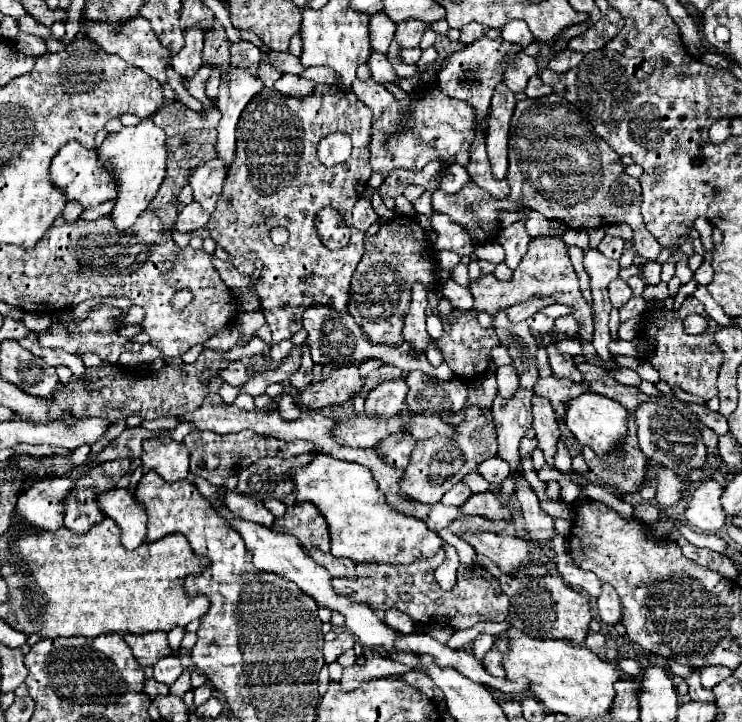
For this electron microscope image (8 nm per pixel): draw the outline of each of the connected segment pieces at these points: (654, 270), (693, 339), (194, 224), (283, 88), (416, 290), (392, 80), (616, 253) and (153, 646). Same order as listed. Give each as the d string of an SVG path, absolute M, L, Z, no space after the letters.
M648 260L644 264L644 280L648 284L660 284L660 264L654 260Z
M686 298L678 314L670 312L666 316L652 316L652 314L644 316L644 320L646 320L644 332L654 342L652 344L654 354L652 354L650 364L660 372L660 378L664 382L668 382L670 386L680 386L682 390L696 394L708 402L710 398L714 398L718 394L716 376L718 376L718 370L722 364L722 352L718 350L718 346L714 342L712 326L708 326L708 330L704 334L686 334L684 318L690 314L706 316L704 306L696 298Z
M190 202L190 204L184 206L184 210L178 214L178 218L176 218L176 230L178 230L180 234L184 234L184 232L194 232L194 230L206 226L208 218L210 218L210 216L204 214L204 210L200 208L198 202Z
M282 74L282 78L276 80L276 90L286 96L294 96L294 98L302 98L302 96L312 94L314 86L316 86L314 82L294 76L294 74Z
M416 282L416 286L412 286L410 310L404 318L404 342L408 342L412 350L420 356L426 352L426 346L430 344L430 334L426 330L426 308L426 288L420 282Z
M370 50L370 60L368 60L368 68L370 68L370 74L376 82L380 82L382 86L386 86L388 90L396 88L396 72L394 68L390 66L390 62L386 60L384 54L376 52L376 50Z
M604 236L602 242L600 242L600 246L598 246L598 250L604 256L612 258L612 260L620 260L622 250L624 250L624 240L622 238L614 238L614 236Z
M148 632L142 636L136 634L122 634L124 642L130 646L134 658L142 668L154 666L158 658L170 654L170 646L164 632Z

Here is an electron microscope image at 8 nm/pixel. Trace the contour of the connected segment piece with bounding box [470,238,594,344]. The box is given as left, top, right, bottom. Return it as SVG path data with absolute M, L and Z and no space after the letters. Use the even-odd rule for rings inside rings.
M532 238L530 246L528 246L528 254L520 260L520 266L514 270L514 274L508 282L498 280L494 274L484 274L484 276L480 276L478 282L470 284L470 292L474 296L474 310L488 312L490 316L496 316L498 310L502 310L506 306L526 302L528 298L554 298L558 304L572 308L570 316L576 318L580 324L580 332L578 332L580 342L582 344L592 342L592 334L594 334L592 306L590 306L590 302L586 302L582 298L582 290L578 286L578 276L572 268L566 248L562 246L562 240L558 240L558 238Z

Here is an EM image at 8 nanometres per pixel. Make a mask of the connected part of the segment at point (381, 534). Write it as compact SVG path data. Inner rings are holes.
M316 452L308 464L304 464L296 470L290 470L290 478L294 482L292 494L296 496L296 502L312 502L318 508L318 512L324 516L324 520L328 524L328 532L330 532L330 552L334 556L346 556L346 558L354 560L356 564L360 564L360 562L410 564L418 556L436 554L436 550L442 546L442 538L436 532L430 532L422 520L404 516L386 504L384 494L378 490L376 480L362 464L336 460L328 454Z

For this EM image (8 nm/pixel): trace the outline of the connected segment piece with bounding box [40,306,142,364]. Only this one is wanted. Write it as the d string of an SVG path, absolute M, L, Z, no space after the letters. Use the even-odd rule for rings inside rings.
M98 306L94 308L92 312L96 312L96 320L92 318L86 318L84 322L80 324L70 324L70 326L62 326L62 324L52 324L48 330L40 332L40 346L44 348L52 348L52 350L66 350L70 354L78 354L78 356L84 356L88 352L94 352L98 354L102 360L110 362L110 364L118 364L118 356L122 352L136 352L142 348L142 344L136 344L128 338L120 338L114 328L118 328L118 324L114 322L116 316L122 314L122 310L118 308L106 308L106 306ZM60 328L84 328L80 334L74 334L74 332L68 332L68 330L60 330Z

